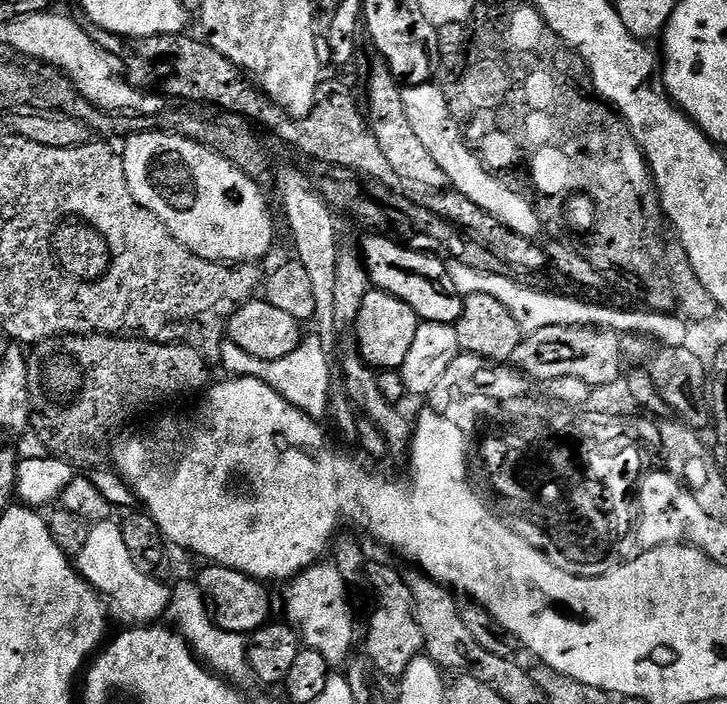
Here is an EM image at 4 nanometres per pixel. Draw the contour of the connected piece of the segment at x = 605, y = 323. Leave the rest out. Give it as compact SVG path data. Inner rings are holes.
M454 259L447 261L448 273L454 286L458 286L463 297L470 294L490 294L490 298L498 298L510 314L514 314L514 322L518 322L521 333L534 330L546 330L546 326L578 326L579 328L606 328L611 332L623 335L640 334L650 336L666 348L682 348L688 322L675 313L654 312L649 308L642 310L622 310L620 308L603 308L600 304L587 304L584 300L575 300L572 296L555 296L552 290L539 292L533 288L522 286L512 276L486 274L482 270L470 270L470 266L462 266L462 262Z

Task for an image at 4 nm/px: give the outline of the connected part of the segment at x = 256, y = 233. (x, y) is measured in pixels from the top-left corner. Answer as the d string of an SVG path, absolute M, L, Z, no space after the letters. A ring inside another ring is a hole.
M145 130L123 141L122 155L126 182L130 182L130 194L146 210L150 210L164 223L166 230L203 260L225 264L246 264L263 261L263 256L272 248L272 216L264 201L261 185L251 180L240 168L226 158L214 154L197 140L187 140L171 132Z

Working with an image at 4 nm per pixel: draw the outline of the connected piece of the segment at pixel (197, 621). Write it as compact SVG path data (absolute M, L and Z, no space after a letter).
M180 580L177 584L174 584L172 588L172 607L171 611L176 612L176 624L181 636L188 641L188 645L191 646L192 651L196 653L197 657L213 673L219 674L221 677L227 678L233 685L241 686L247 680L250 680L250 673L248 671L248 646L244 636L239 636L233 632L227 632L222 630L216 625L215 620L212 619L212 614L208 606L207 600L205 600L202 593L200 593L199 583L193 582L192 584L188 580Z

